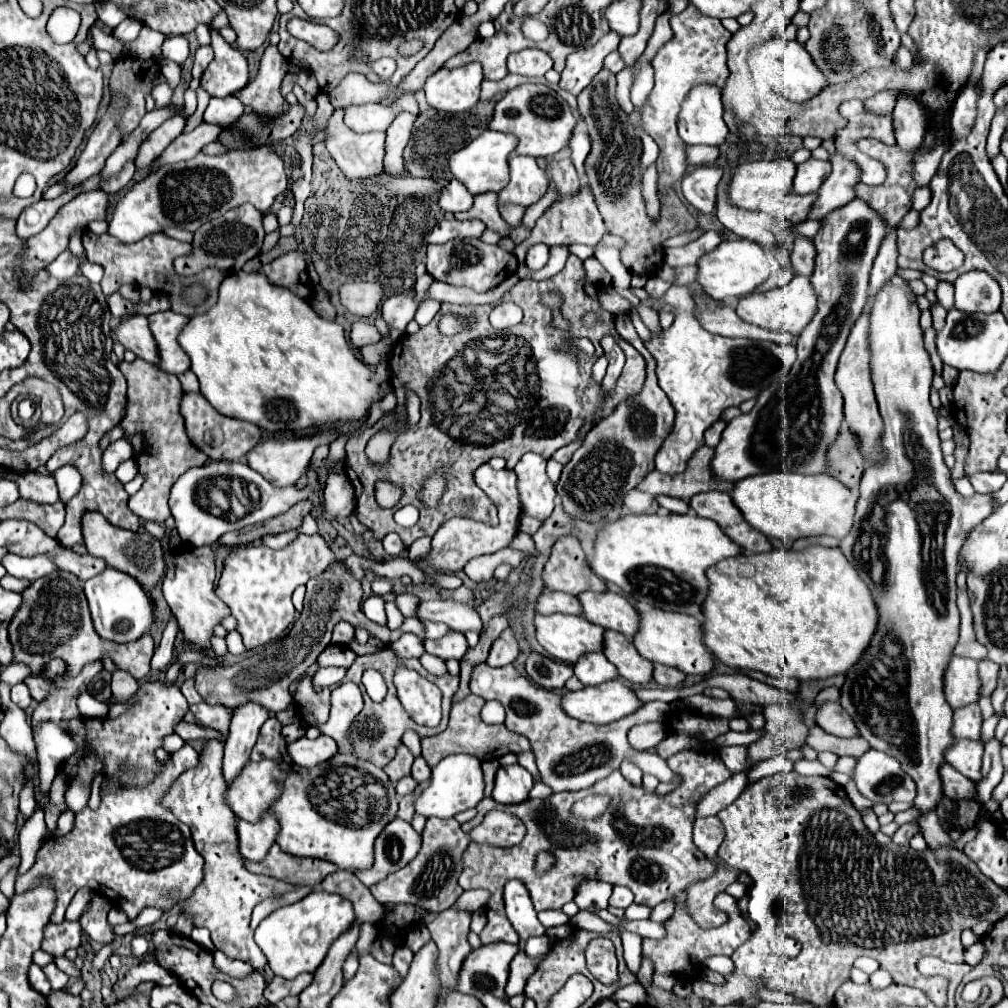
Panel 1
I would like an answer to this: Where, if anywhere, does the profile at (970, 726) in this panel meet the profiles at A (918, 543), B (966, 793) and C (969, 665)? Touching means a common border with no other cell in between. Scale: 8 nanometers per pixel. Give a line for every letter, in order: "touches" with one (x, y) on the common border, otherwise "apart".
A: touches (951, 726)
B: apart
C: touches (966, 705)

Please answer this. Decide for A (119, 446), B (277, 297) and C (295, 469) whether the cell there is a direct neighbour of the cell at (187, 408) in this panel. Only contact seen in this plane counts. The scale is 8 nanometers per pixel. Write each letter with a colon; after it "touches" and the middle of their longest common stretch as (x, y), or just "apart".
A: apart
B: touches (227, 416)
C: touches (251, 450)

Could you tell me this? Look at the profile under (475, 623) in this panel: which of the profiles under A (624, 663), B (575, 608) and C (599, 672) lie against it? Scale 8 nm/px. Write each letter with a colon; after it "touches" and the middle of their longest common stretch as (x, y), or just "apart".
A: apart
B: apart
C: apart

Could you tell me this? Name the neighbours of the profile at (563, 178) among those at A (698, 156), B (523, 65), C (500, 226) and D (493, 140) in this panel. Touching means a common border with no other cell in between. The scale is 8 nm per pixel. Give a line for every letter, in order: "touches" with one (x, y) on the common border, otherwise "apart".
A: apart
B: apart
C: apart
D: apart

